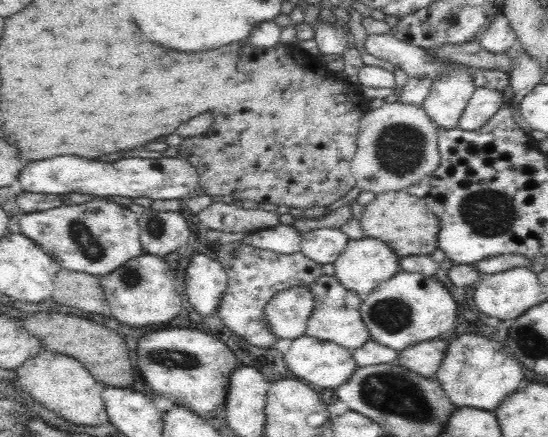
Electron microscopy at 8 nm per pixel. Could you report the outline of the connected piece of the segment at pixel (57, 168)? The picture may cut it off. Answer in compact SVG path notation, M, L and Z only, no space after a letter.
M56 156L52 160L30 162L17 176L23 192L40 194L68 194L80 192L94 197L124 196L124 198L150 198L150 200L182 200L199 192L196 169L183 158L124 158L114 164L82 160L76 156Z

